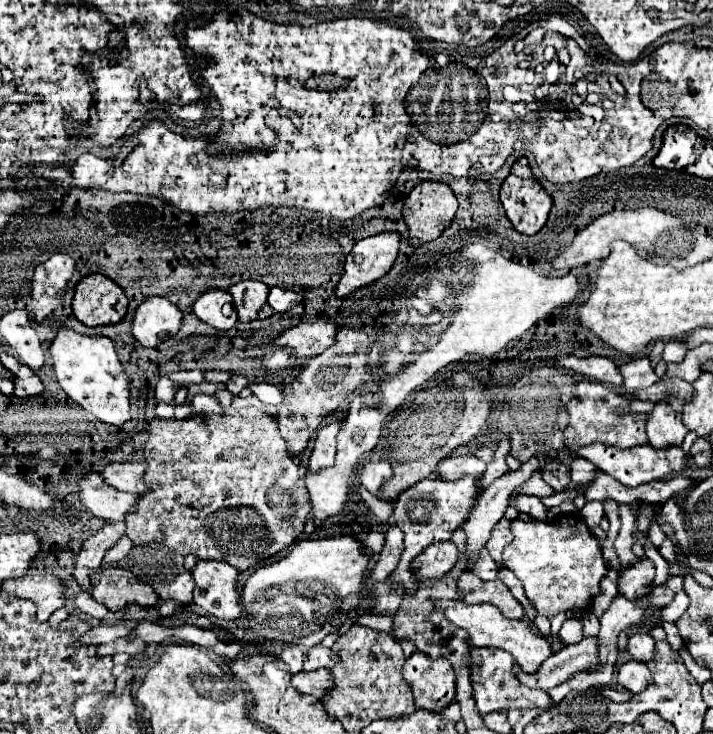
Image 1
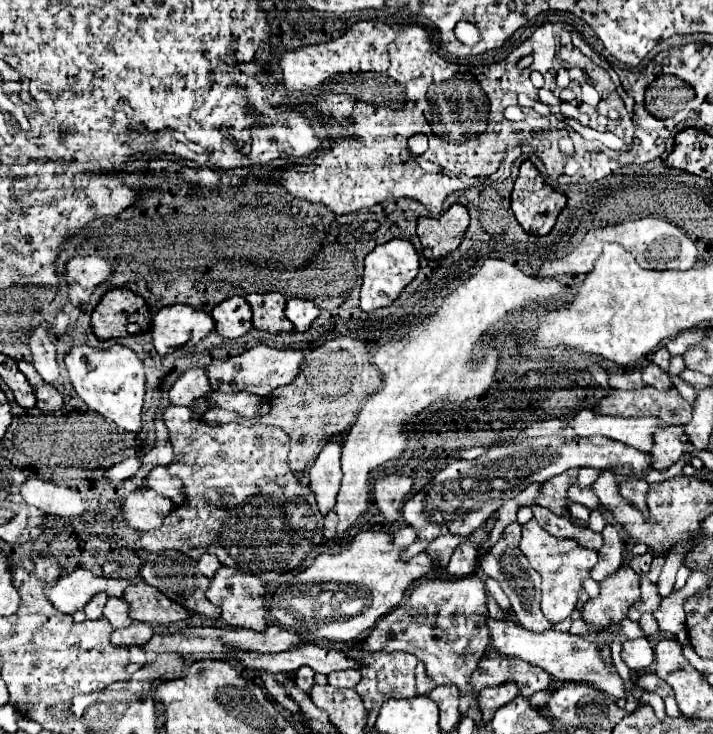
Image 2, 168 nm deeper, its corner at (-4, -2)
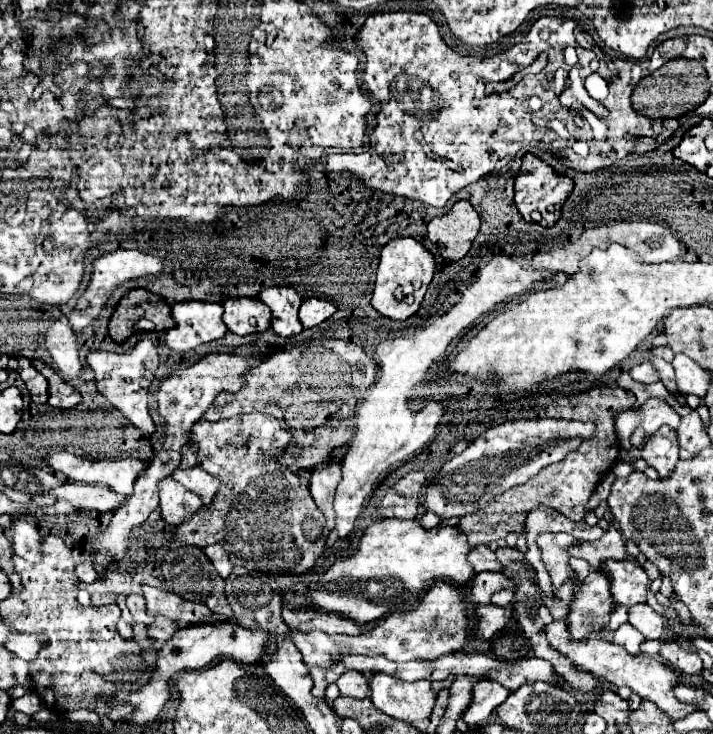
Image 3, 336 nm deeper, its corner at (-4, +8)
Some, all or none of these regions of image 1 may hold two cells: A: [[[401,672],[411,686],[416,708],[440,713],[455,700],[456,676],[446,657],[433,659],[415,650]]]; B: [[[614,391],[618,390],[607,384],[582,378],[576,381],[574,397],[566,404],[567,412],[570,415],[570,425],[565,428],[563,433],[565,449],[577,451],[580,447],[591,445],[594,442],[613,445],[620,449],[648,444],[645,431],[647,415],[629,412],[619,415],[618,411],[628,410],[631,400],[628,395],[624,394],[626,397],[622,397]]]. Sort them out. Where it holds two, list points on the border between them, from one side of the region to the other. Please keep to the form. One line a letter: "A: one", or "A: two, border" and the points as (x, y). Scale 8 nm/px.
A: one
B: one

